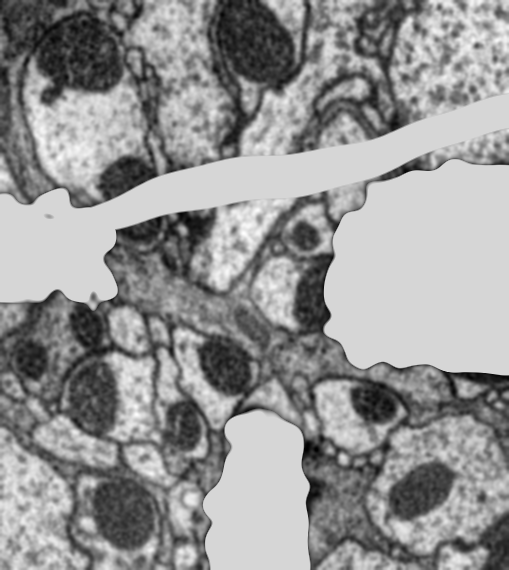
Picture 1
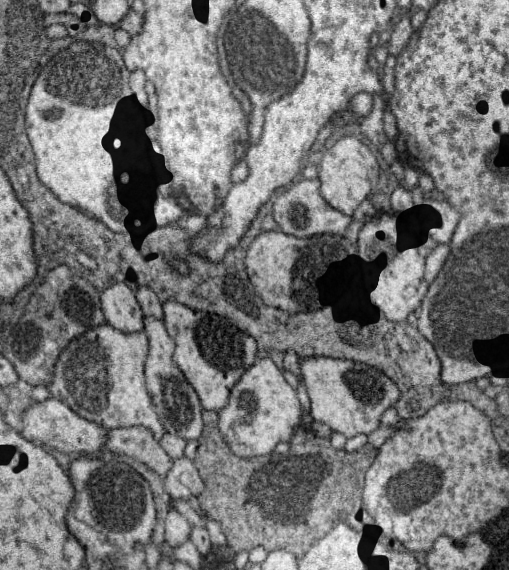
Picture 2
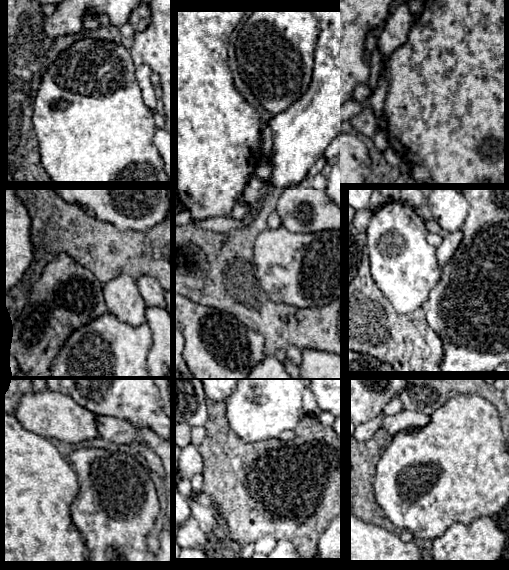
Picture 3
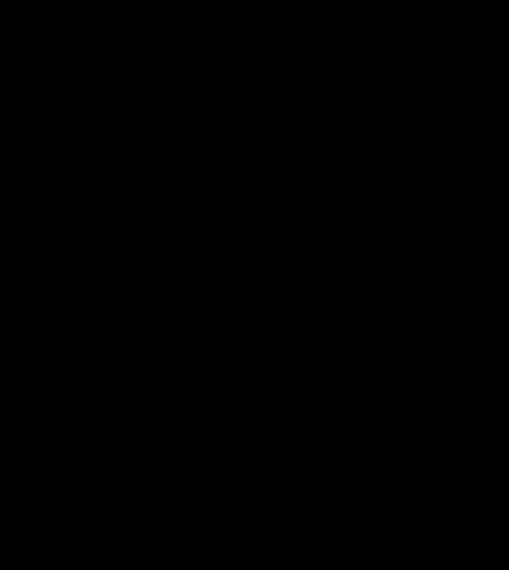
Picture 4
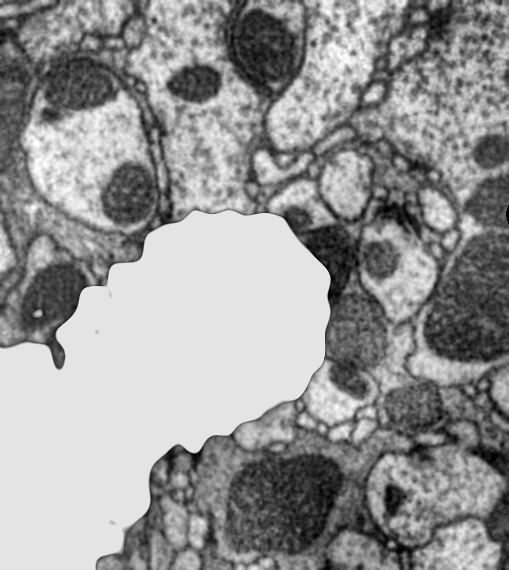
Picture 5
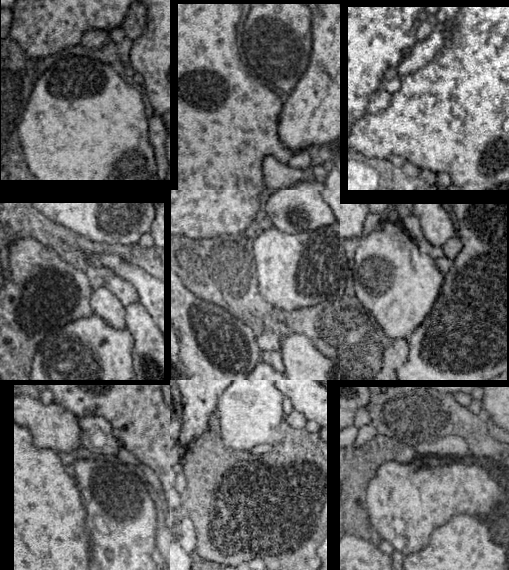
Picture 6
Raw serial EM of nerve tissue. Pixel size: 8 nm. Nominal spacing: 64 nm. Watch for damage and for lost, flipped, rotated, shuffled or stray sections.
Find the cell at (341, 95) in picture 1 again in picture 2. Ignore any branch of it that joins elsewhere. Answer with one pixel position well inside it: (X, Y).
(362, 105)

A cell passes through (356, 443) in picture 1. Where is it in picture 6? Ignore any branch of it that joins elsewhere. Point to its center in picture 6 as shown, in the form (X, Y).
(320, 397)

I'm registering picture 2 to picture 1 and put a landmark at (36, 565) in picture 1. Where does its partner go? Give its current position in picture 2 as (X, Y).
(34, 557)

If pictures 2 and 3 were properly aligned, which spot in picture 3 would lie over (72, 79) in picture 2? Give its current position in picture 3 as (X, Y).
(80, 70)

